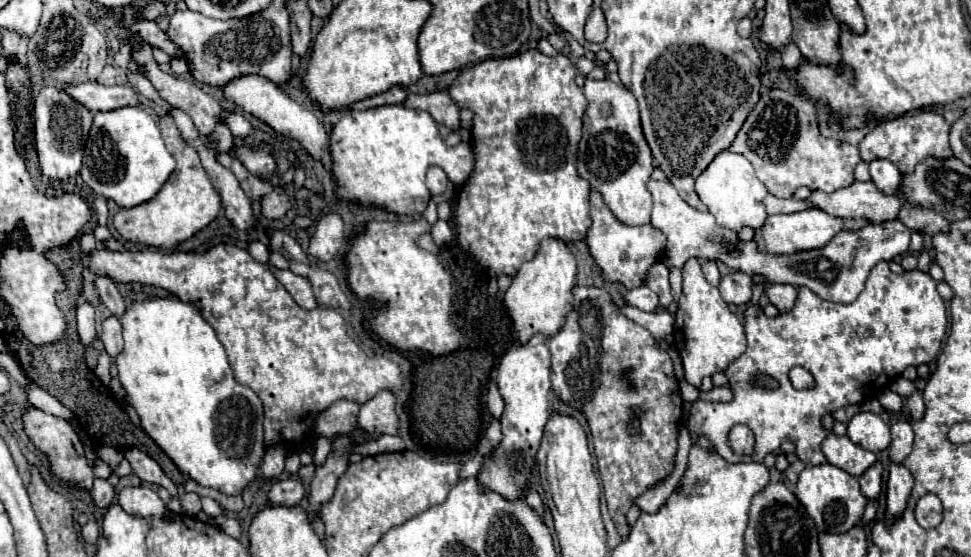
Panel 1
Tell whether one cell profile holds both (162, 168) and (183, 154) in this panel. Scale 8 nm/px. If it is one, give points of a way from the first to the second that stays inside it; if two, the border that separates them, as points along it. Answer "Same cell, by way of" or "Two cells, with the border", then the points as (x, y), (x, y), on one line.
Two cells, with the border (145, 204), (148, 200), (153, 200), (154, 196), (158, 195), (162, 186), (170, 179), (170, 174), (175, 170), (173, 154), (168, 152), (160, 128)

